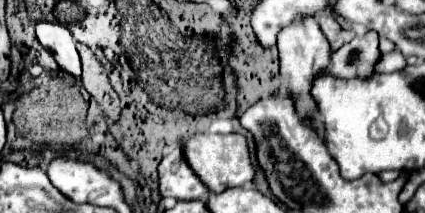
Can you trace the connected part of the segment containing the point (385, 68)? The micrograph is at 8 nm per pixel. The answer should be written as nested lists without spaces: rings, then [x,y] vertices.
[[[400,51],[382,55],[382,61],[378,65],[378,73],[392,73],[392,71],[402,71],[406,67],[406,57]]]

